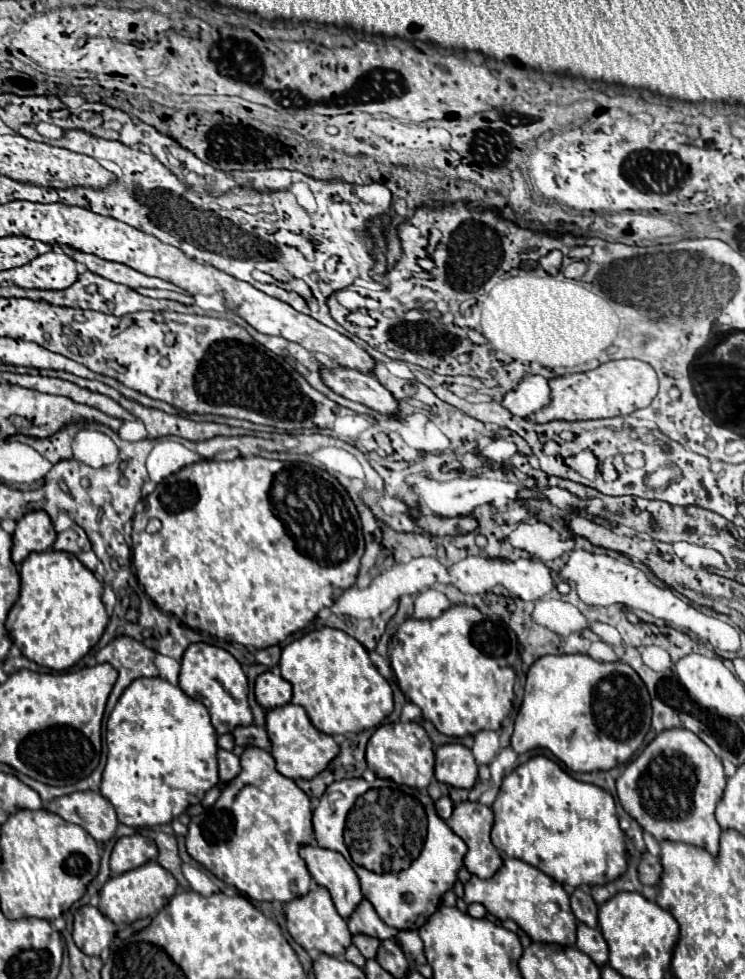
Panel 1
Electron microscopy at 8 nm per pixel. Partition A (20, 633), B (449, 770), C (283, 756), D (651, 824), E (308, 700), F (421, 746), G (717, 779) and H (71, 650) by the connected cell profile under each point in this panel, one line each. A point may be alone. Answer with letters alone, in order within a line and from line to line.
A H
B
C
D G
E
F

